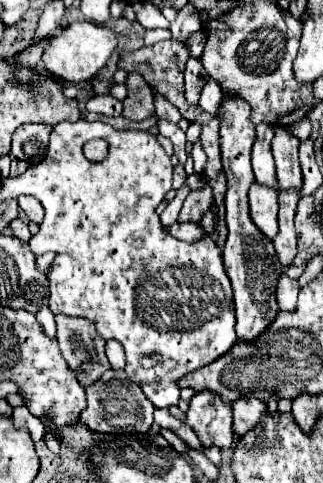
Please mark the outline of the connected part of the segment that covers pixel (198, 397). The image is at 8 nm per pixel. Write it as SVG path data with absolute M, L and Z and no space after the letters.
M208 390L196 392L190 400L190 410L186 416L186 422L192 426L204 446L232 448L232 408L218 394Z

